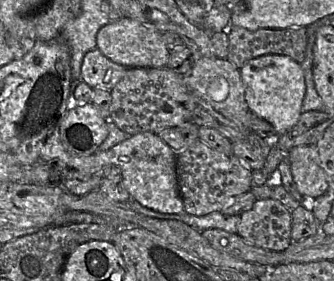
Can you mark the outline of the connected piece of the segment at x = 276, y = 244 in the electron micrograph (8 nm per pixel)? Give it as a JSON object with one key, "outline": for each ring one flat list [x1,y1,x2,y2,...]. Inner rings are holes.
{"outline":[[256,199,253,207,240,217,237,235,250,245,282,252,293,242,291,211,278,200]]}

